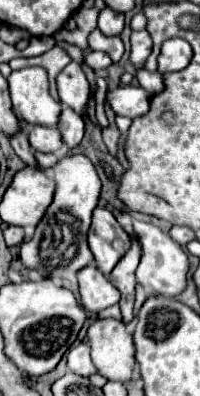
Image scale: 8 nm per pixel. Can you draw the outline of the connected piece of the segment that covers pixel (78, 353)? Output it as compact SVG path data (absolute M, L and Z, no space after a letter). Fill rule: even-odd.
M80 343L80 345L72 347L68 351L66 359L68 359L68 369L72 373L76 373L76 375L90 377L90 375L98 373L96 367L94 367L94 363L92 363L92 359L90 359L90 345L86 345L86 343Z

